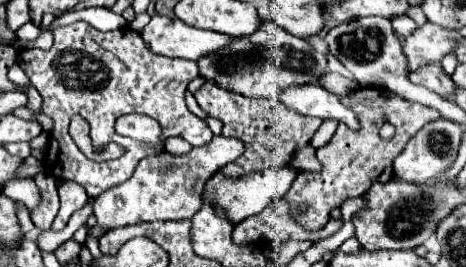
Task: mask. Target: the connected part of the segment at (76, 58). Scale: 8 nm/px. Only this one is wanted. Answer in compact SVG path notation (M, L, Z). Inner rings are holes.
M86 21L54 27L54 45L48 51L26 49L18 57L18 65L30 77L32 87L42 95L42 113L54 119L54 131L46 149L44 165L54 175L54 165L60 167L60 179L80 183L90 197L98 197L108 187L116 187L132 177L140 159L156 153L154 145L122 137L114 131L114 123L120 115L144 113L154 117L162 127L162 137L182 137L192 147L206 145L212 139L208 125L190 113L186 107L186 87L198 77L198 65L188 59L170 59L146 51L140 33L130 27L102 33ZM72 115L82 115L90 123L92 141L108 141L126 147L124 157L114 161L90 161L68 135L68 123Z

